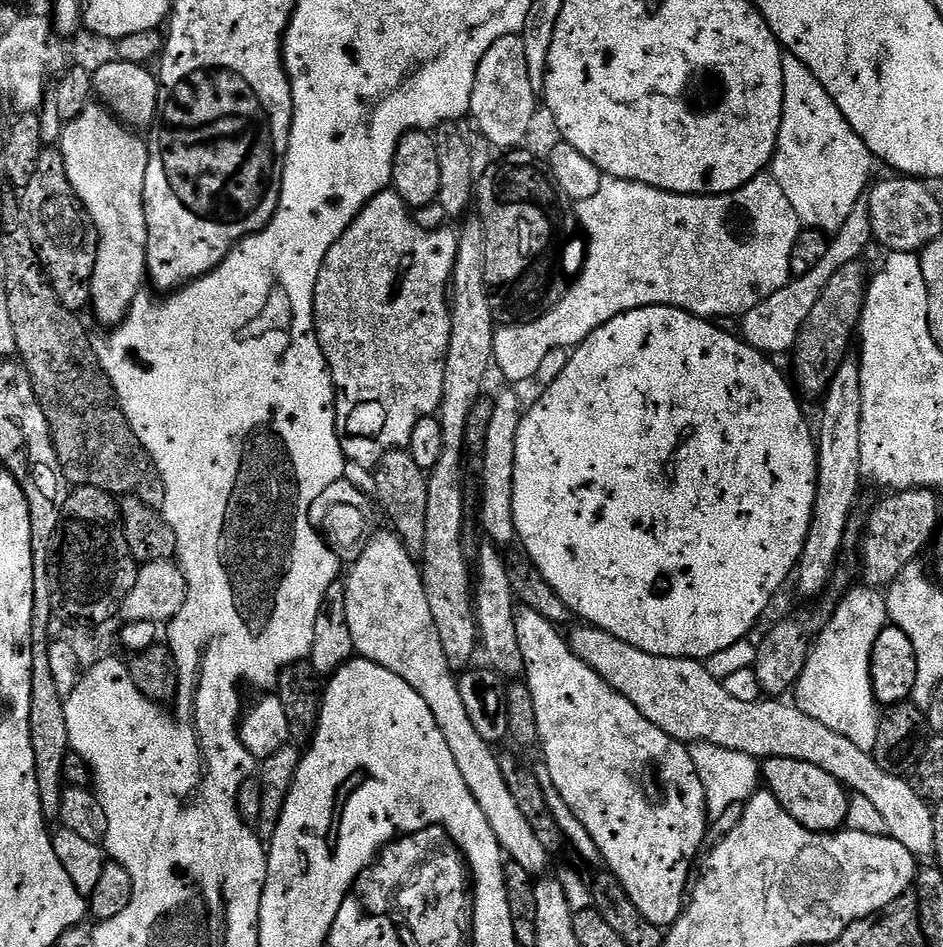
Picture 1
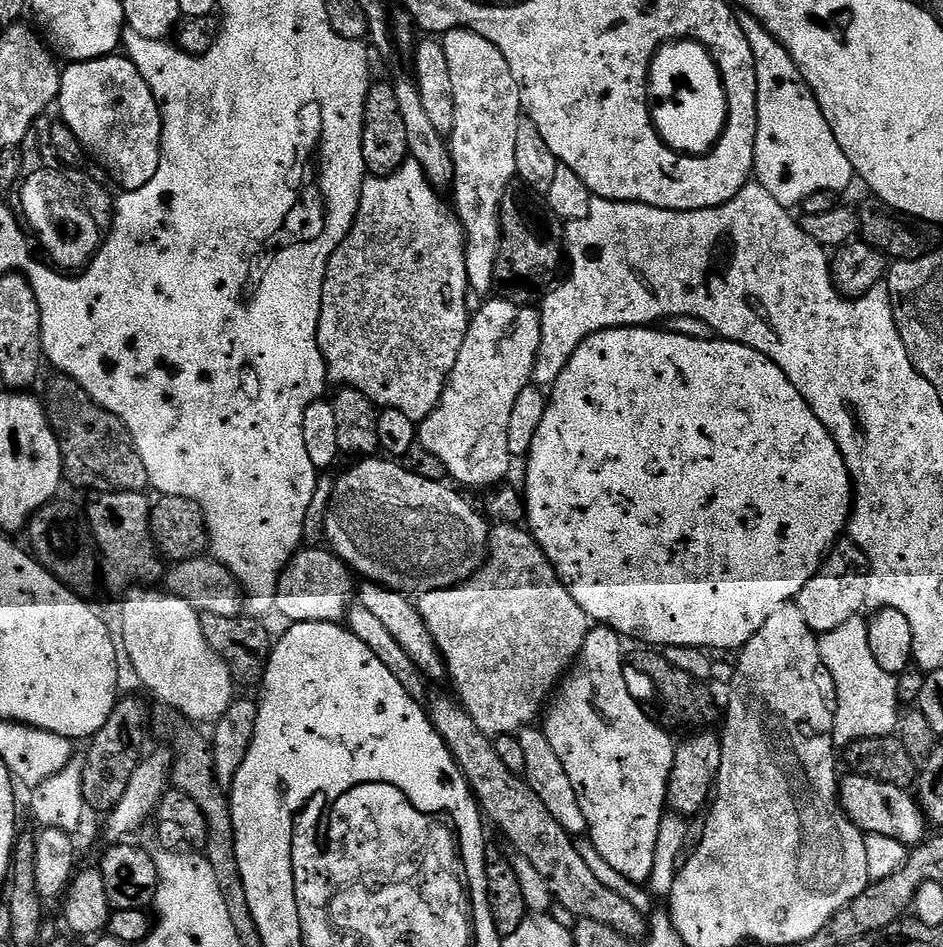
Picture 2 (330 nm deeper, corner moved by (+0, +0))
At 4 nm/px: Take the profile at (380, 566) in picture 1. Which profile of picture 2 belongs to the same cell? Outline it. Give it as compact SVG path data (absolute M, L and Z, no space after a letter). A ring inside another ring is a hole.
M324 546L305 547L297 551L280 573L280 585L276 588L274 605L288 622L301 624L343 621L354 596L354 581L348 575L348 565L335 552Z

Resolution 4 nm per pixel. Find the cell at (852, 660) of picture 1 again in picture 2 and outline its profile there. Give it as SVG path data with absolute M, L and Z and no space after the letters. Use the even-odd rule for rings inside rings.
M863 615L850 618L838 630L830 630L819 637L820 657L826 670L834 678L836 687L836 717L832 742L837 749L847 749L856 740L875 736L890 736L897 731L896 707L900 696L896 693L898 680L893 673L882 670L870 650L868 620Z

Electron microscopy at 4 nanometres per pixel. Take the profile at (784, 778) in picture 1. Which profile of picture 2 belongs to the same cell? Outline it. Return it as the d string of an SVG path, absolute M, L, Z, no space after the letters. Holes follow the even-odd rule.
M848 774L838 784L840 809L848 815L850 822L865 834L882 834L894 838L905 846L916 846L925 839L926 821L917 797L909 789L890 786L869 776Z

